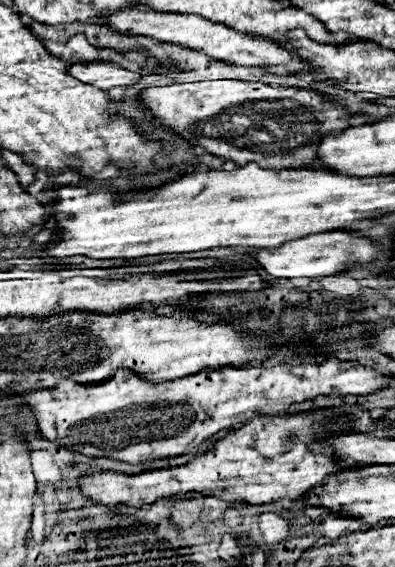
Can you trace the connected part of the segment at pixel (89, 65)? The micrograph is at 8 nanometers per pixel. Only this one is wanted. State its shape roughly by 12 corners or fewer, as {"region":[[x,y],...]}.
{"region":[[72,62],[66,72],[100,90],[142,78],[114,62]]}

